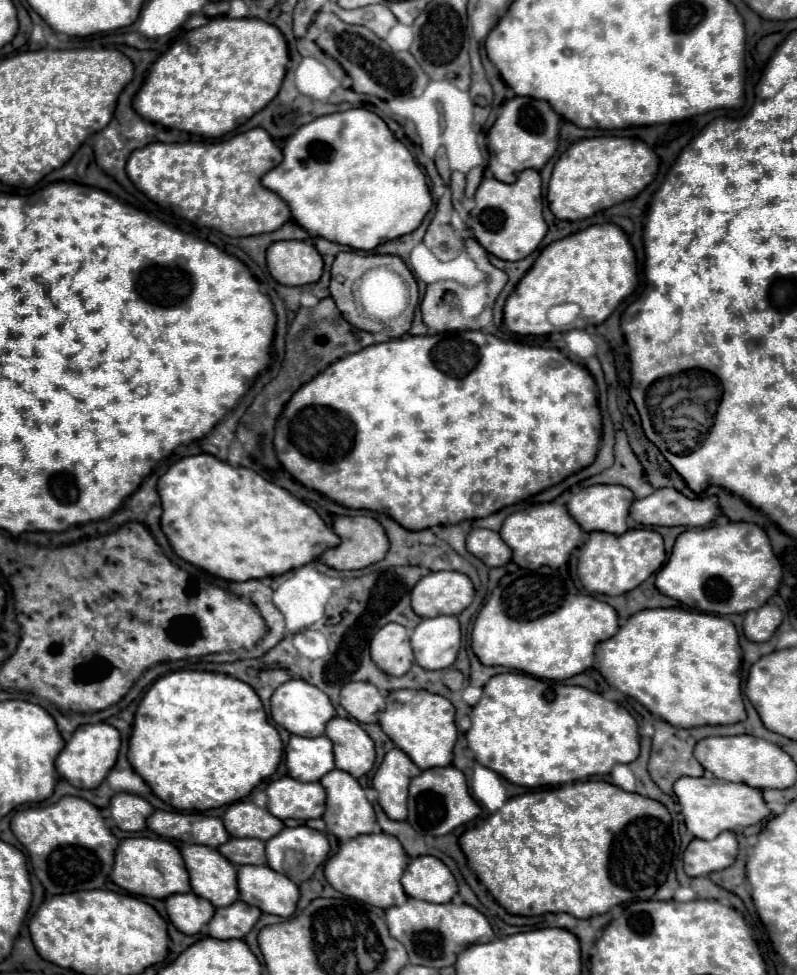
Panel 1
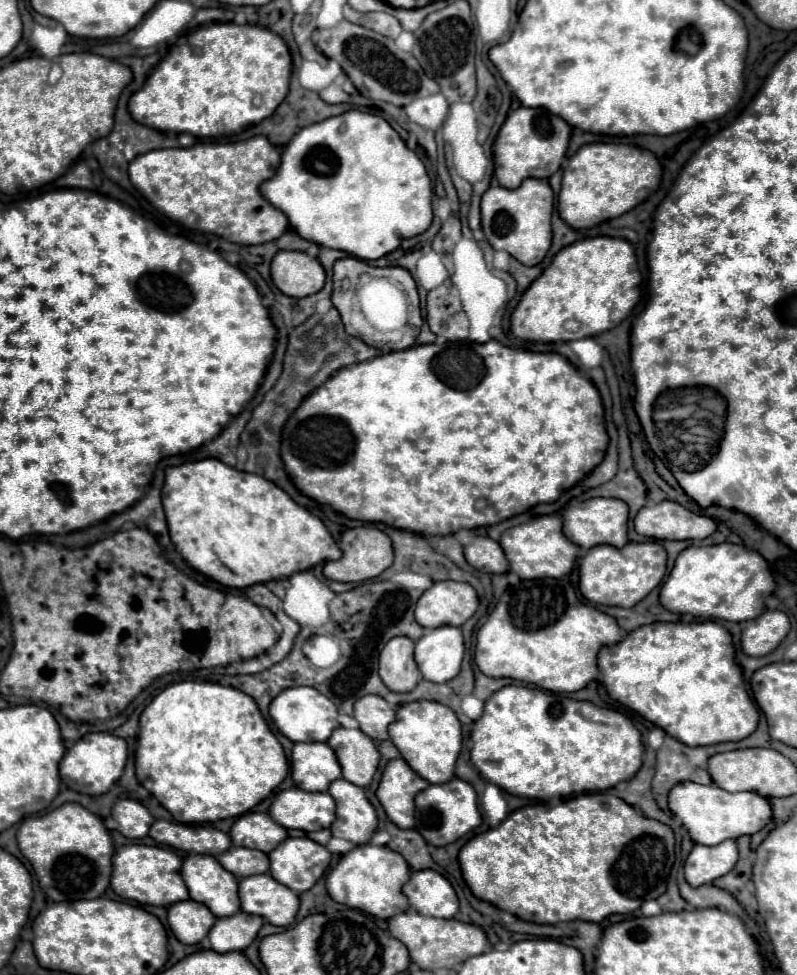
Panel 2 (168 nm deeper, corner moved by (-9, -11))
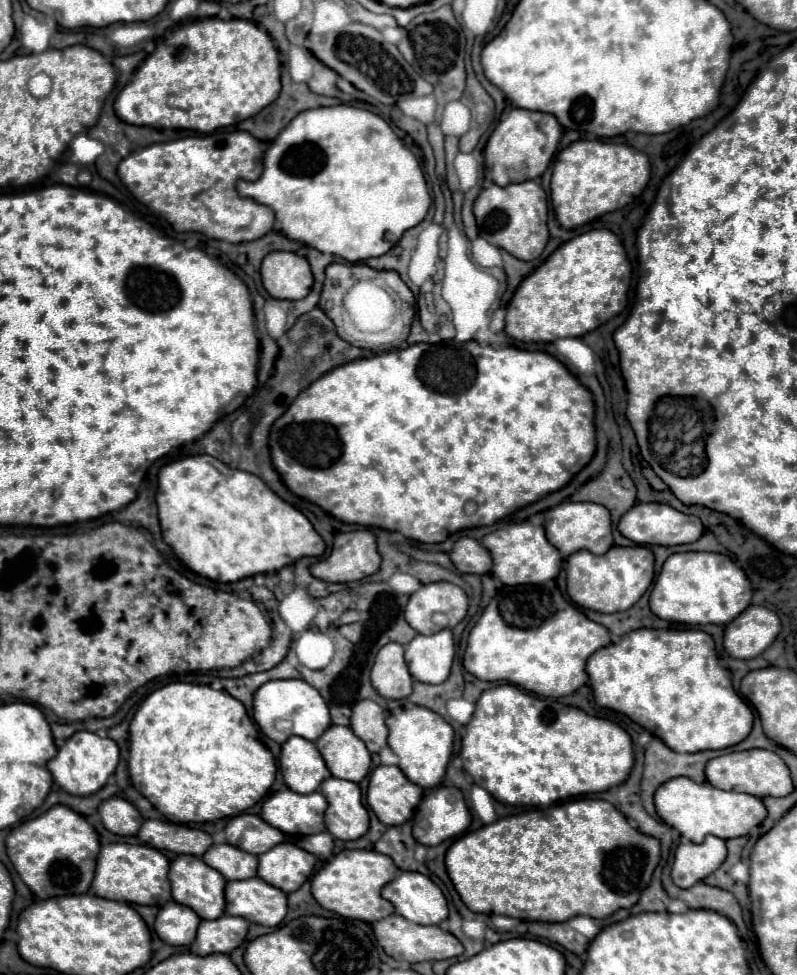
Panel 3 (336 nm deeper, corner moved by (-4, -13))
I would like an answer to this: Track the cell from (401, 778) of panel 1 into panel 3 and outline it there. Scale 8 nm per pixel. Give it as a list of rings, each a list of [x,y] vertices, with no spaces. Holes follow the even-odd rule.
[[[380,765],[370,775],[366,801],[384,825],[402,825],[420,803],[422,787],[410,783],[394,765]]]

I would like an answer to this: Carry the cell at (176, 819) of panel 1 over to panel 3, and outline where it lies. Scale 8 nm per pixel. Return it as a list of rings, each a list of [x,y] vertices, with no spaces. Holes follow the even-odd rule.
[[[146,819],[142,823],[138,839],[160,851],[172,851],[178,855],[186,853],[196,857],[202,857],[212,847],[212,837],[208,833],[156,819]]]

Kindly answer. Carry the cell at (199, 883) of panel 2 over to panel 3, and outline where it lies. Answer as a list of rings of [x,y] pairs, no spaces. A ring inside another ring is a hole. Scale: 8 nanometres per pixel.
[[[178,855],[170,863],[168,881],[170,881],[170,887],[172,887],[172,899],[180,905],[194,909],[200,919],[212,919],[212,917],[224,915],[224,905],[226,905],[224,885],[226,885],[226,881],[224,881],[224,877],[220,877],[220,873],[216,873],[216,869],[204,865],[204,861],[200,861],[198,857]]]

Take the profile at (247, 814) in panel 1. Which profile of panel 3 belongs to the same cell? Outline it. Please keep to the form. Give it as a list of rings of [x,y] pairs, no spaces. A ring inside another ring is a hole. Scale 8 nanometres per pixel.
[[[240,813],[232,817],[226,825],[226,841],[238,849],[244,849],[246,853],[260,855],[272,849],[274,845],[284,841],[284,833],[278,829],[272,829],[262,817]]]

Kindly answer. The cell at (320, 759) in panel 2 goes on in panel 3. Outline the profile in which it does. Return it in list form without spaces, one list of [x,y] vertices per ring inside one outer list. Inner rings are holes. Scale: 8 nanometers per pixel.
[[[290,737],[282,745],[282,751],[280,751],[280,771],[282,771],[282,777],[284,777],[286,785],[292,791],[296,791],[296,793],[314,793],[314,791],[318,791],[320,781],[330,777],[328,767],[324,765],[324,759],[320,757],[316,745],[312,741],[308,741],[308,739],[302,739],[302,737]]]

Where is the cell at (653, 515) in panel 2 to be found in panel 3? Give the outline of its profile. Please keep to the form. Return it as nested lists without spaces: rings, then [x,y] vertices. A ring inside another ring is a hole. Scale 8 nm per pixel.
[[[636,503],[618,521],[618,531],[636,545],[682,545],[702,537],[704,527],[698,517],[684,515],[664,503]]]

